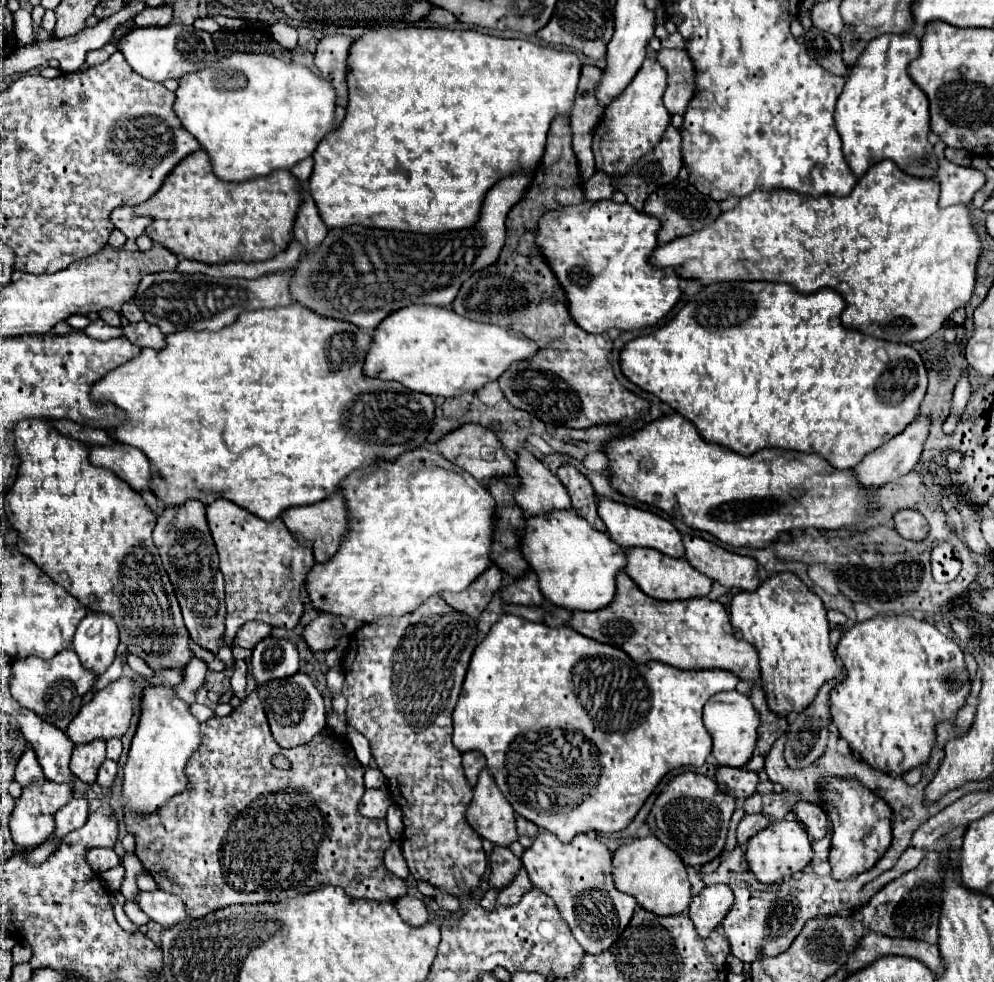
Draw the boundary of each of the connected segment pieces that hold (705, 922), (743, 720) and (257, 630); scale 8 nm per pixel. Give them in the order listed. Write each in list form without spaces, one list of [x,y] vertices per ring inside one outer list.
[[[725,884],[705,886],[699,894],[695,894],[689,904],[689,918],[693,920],[697,934],[701,938],[707,938],[709,932],[721,924],[731,904],[733,904],[733,892]]]
[[[737,690],[719,692],[719,694],[711,696],[703,708],[703,722],[705,722],[707,732],[713,738],[713,756],[719,766],[741,768],[751,760],[755,742],[757,742],[759,714],[757,714],[755,706],[751,704],[749,696],[739,694]]]
[[[249,622],[249,624],[243,624],[241,630],[237,632],[235,636],[235,646],[241,646],[241,648],[255,648],[261,638],[269,636],[271,634],[271,626],[269,624],[261,624],[261,622]]]

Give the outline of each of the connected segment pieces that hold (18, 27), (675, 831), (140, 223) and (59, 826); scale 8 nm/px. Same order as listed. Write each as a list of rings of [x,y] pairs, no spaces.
[[[17,10],[15,14],[15,36],[19,44],[29,44],[33,40],[33,20],[31,12],[27,10]]]
[[[683,772],[675,776],[667,788],[657,796],[655,806],[647,818],[651,832],[689,866],[703,866],[721,854],[729,830],[729,820],[735,810],[735,798],[721,792],[715,780],[697,774]]]
[[[121,206],[111,214],[111,220],[117,230],[121,230],[127,238],[135,240],[145,234],[145,228],[153,222],[149,216],[137,216],[133,206]]]
[[[73,798],[69,804],[55,812],[55,836],[65,836],[67,832],[83,826],[87,820],[87,800]]]

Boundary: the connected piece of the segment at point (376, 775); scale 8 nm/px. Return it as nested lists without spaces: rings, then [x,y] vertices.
[[[367,766],[364,774],[364,785],[367,789],[380,789],[387,785],[387,780],[378,768]]]

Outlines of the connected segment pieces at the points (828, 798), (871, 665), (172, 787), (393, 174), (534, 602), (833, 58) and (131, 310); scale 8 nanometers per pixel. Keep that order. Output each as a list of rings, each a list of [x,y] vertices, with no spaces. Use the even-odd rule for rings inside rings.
[[[829,776],[821,788],[821,798],[825,804],[829,804],[831,808],[827,808],[829,812],[837,814],[839,824],[833,830],[833,838],[831,838],[831,852],[829,852],[829,864],[831,864],[831,874],[837,880],[847,880],[853,878],[861,872],[865,872],[867,868],[873,868],[873,864],[885,854],[885,850],[891,844],[891,808],[885,800],[881,800],[873,790],[861,786],[857,780],[853,778],[837,778],[837,776]]]
[[[879,614],[871,620],[853,624],[843,632],[835,648],[845,666],[847,676],[835,684],[831,692],[831,718],[839,728],[839,736],[861,754],[861,758],[881,772],[903,774],[929,760],[935,742],[935,724],[949,720],[965,704],[971,680],[957,642],[941,634],[931,622],[913,616]]]
[[[149,686],[143,690],[141,720],[131,742],[129,758],[123,768],[123,790],[119,802],[137,816],[157,812],[175,794],[191,788],[185,776],[185,766],[191,754],[201,744],[201,722],[191,714],[189,704],[177,700],[167,686]]]
[[[403,28],[391,34],[371,32],[364,34],[353,42],[349,52],[349,104],[347,118],[341,122],[339,130],[321,140],[317,150],[313,152],[315,168],[309,180],[309,194],[315,200],[317,208],[321,206],[321,218],[329,228],[341,226],[377,226],[385,230],[401,230],[401,232],[419,232],[419,234],[443,234],[465,230],[477,224],[481,216],[481,206],[485,194],[503,178],[517,174],[517,168],[525,174],[533,174],[541,164],[547,130],[555,116],[571,116],[573,100],[577,92],[577,82],[581,74],[581,60],[573,52],[545,48],[527,40],[503,40],[495,36],[487,36],[475,30],[450,30],[448,28]]]
[[[531,570],[521,580],[515,580],[507,588],[501,590],[501,598],[509,604],[521,604],[521,606],[541,606],[545,602],[545,596],[539,590],[539,578]]]
[[[811,28],[805,32],[805,46],[809,56],[817,60],[817,64],[821,64],[825,70],[833,72],[835,76],[849,74],[849,68],[841,58],[841,40],[837,36]]]
[[[125,302],[123,308],[121,308],[121,314],[123,314],[129,322],[139,322],[139,320],[143,320],[143,312],[141,312],[133,302]]]

